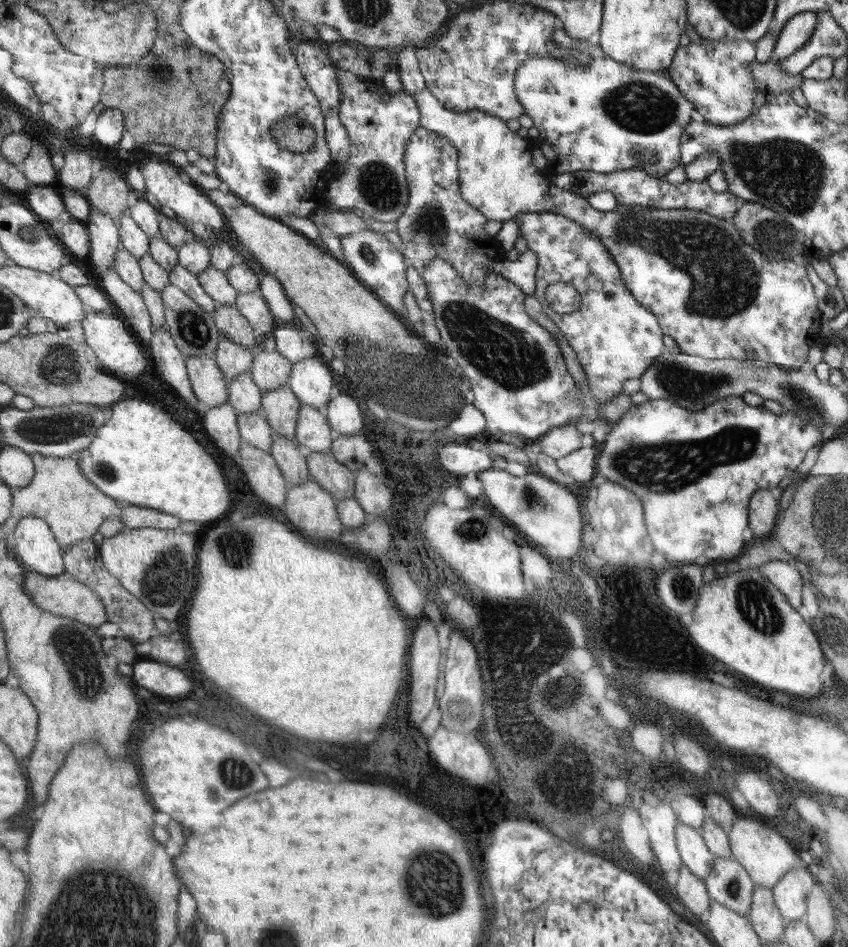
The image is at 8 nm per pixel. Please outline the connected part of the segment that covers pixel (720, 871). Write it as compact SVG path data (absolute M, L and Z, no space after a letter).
M715 858L710 874L703 879L711 900L746 917L754 904L755 881L736 858Z

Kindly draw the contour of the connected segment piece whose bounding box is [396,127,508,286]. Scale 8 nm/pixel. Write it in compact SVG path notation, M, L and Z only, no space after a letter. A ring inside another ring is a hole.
M421 127L416 130L404 159L410 200L396 224L397 233L406 249L404 256L410 261L410 266L420 271L428 261L440 257L451 263L464 280L483 286L487 274L493 271L484 264L502 261L508 255L496 237L484 231L484 225L488 222L486 217L462 195L459 186L459 154L455 146L448 143L442 134Z

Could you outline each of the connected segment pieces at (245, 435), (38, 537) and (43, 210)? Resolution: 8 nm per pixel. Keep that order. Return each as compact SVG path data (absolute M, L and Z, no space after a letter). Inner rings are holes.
M262 410L237 415L237 427L241 439L247 444L264 452L271 450L273 430Z
M33 516L21 518L11 535L16 542L11 554L28 570L52 577L64 572L63 547L55 538L50 523Z
M57 185L33 186L27 192L26 202L40 219L49 224L54 219L66 216L65 204L58 193Z

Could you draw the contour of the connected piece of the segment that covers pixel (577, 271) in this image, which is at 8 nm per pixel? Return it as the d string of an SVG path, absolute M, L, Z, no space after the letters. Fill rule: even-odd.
M530 213L516 216L519 224L519 236L526 239L526 246L537 258L537 269L535 272L536 286L534 296L542 303L544 314L558 327L563 334L564 340L574 349L577 360L582 365L586 380L579 385L579 400L583 406L583 414L576 420L597 420L599 418L599 407L623 392L623 385L632 378L640 378L654 364L655 359L661 357L665 352L663 343L664 330L659 319L652 314L646 306L642 306L635 295L631 293L630 287L623 281L622 271L618 263L611 256L610 251L603 245L602 239L590 230L580 227L571 219L560 214ZM552 285L574 286L582 295L582 305L579 310L570 314L558 314L548 304L545 294L548 287Z

